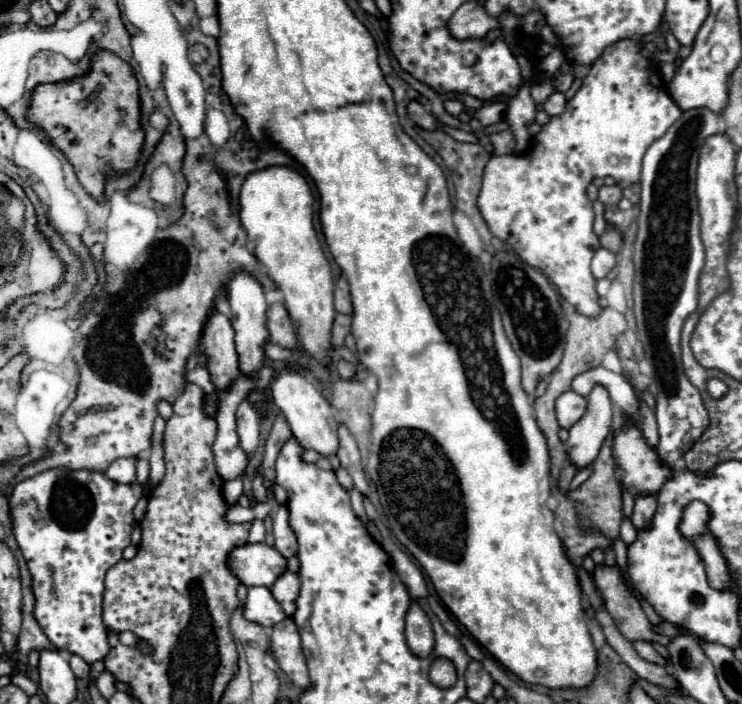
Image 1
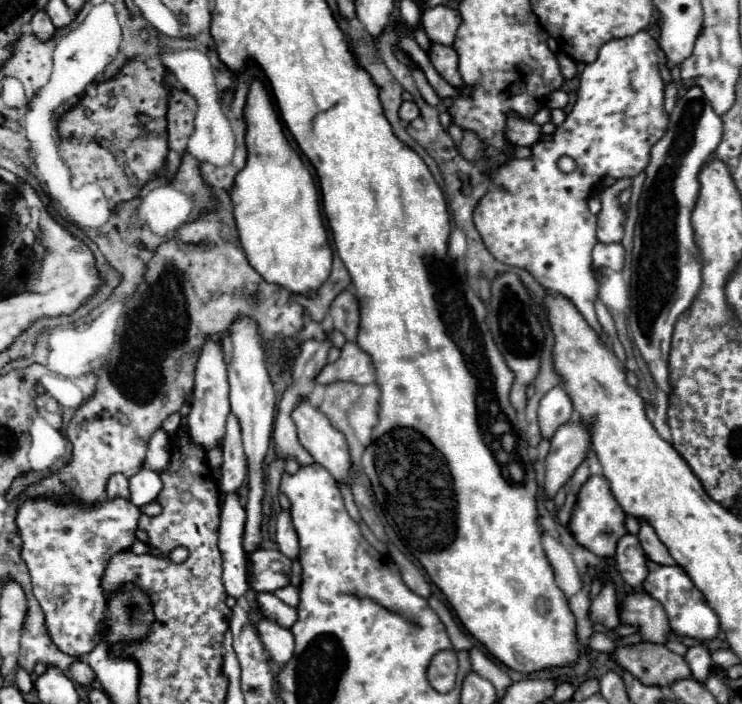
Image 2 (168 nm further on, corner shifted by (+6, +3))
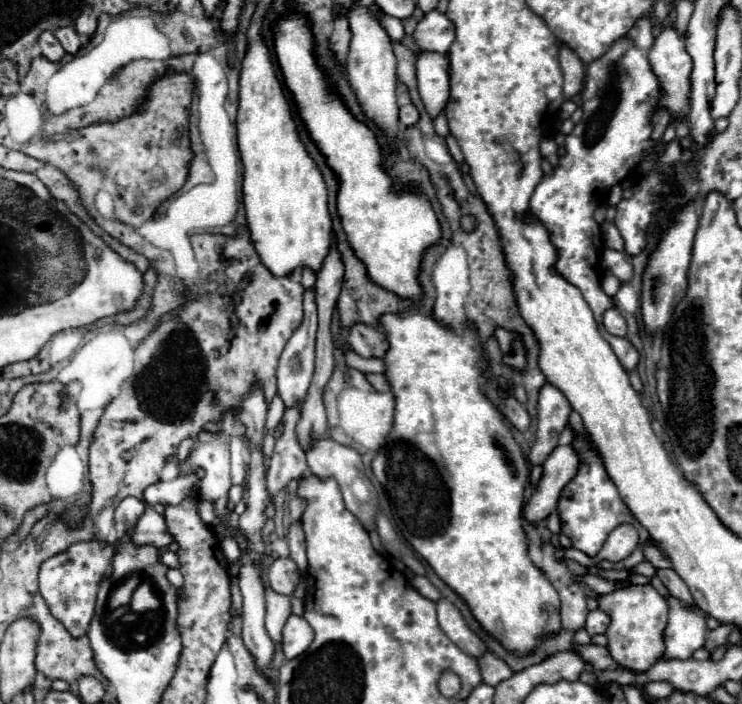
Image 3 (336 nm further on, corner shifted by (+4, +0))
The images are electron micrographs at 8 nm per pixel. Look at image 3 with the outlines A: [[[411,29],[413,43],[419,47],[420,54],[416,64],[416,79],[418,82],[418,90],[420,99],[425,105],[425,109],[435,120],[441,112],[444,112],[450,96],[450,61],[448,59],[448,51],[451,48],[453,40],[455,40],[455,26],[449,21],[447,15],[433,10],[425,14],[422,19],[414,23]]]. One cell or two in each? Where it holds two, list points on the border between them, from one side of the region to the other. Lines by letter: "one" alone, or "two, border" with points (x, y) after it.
A: two, border (420, 53), (436, 51), (447, 56)

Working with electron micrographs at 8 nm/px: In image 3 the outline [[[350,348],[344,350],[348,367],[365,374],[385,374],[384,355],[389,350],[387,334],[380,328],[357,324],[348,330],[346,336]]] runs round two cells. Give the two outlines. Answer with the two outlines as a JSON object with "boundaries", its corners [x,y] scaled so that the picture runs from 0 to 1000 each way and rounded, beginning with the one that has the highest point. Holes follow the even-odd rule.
{"boundaries":[[[[476,462],[469,469],[466,482],[473,497],[489,509],[518,510],[518,504],[524,497],[522,474],[512,466],[499,466],[499,462]]],[[[466,494],[464,501],[469,521],[492,531],[519,531],[520,518],[516,510],[485,507],[473,494]]]]}

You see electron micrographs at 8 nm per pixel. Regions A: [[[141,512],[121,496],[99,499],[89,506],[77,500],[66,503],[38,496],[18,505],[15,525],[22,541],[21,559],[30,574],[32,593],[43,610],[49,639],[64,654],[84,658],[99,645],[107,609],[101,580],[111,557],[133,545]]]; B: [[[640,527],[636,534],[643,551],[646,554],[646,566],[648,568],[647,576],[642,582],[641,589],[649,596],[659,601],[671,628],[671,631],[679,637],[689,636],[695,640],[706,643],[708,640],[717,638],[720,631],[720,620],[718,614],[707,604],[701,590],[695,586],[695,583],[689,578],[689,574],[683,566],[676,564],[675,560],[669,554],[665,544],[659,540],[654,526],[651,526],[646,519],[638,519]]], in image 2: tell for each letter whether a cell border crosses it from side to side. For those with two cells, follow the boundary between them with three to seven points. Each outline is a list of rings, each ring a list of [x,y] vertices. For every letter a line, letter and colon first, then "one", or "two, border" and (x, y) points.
A: one
B: two, border (646, 557), (648, 556), (658, 563), (675, 563)

